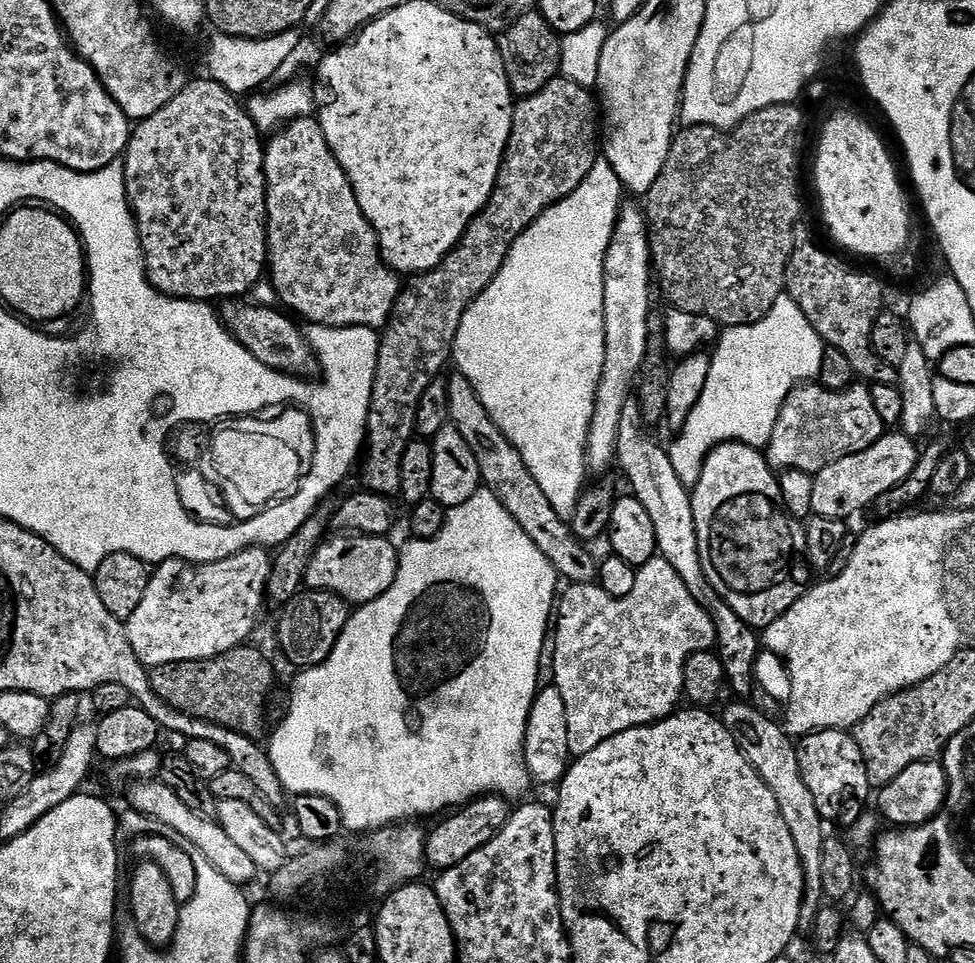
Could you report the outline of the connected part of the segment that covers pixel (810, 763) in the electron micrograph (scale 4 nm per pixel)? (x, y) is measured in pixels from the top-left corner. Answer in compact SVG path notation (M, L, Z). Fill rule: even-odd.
M828 728L818 732L812 732L803 737L797 745L799 754L799 766L802 769L802 778L814 797L818 812L822 814L826 822L840 819L852 807L854 802L860 802L871 795L872 787L869 775L866 774L866 766L862 759L862 752L855 739L845 729Z

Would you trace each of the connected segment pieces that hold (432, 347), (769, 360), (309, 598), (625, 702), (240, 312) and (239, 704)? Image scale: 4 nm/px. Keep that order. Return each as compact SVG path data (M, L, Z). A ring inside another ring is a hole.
M565 78L551 80L546 87L538 90L538 94L525 96L515 101L512 109L512 129L508 145L502 158L502 166L498 170L498 178L494 182L494 190L486 202L486 206L466 226L462 238L442 258L437 268L429 272L417 272L412 280L403 285L400 296L388 323L379 333L380 345L376 355L376 373L368 410L368 426L366 443L362 448L362 459L358 464L360 480L365 489L377 492L389 498L395 497L400 491L398 482L402 470L402 454L406 446L416 436L416 414L418 402L426 386L441 375L444 363L453 359L456 347L458 326L462 326L462 318L466 310L494 282L498 270L506 262L514 242L533 222L550 206L554 206L562 198L566 198L578 186L584 183L592 167L598 159L598 141L601 139L601 121L598 119L598 100L589 89Z
M791 302L775 304L768 318L759 320L757 324L747 324L741 328L724 328L719 333L714 344L716 352L711 353L712 365L710 378L706 378L706 390L702 390L698 406L690 410L686 426L682 426L682 430L674 436L674 459L678 478L682 478L682 482L689 490L696 487L706 458L718 445L745 444L751 448L767 449L770 434L774 434L774 426L778 422L778 414L792 389L815 381L819 377L825 347L820 335L808 326L806 314L802 314L800 307Z
M301 590L288 604L283 605L281 612L284 613L281 614L280 621L276 624L276 640L280 643L280 652L293 664L293 669L303 670L318 666L328 657L330 650L334 650L342 630L348 624L350 605L347 600L338 598L329 592Z
M663 558L646 562L639 568L634 582L634 590L630 590L630 594L626 594L626 598L614 598L610 594L606 594L606 590L602 590L599 583L568 584L565 589L565 592L563 589L562 595L559 597L558 611L554 616L556 645L553 648L551 645L550 648L553 676L551 679L556 688L561 691L562 699L565 702L567 733L569 735L568 755L575 758L590 754L590 750L594 750L594 746L602 746L602 742L614 738L614 734L622 734L631 728L644 728L648 724L657 724L659 720L665 720L666 717L673 715L678 708L676 703L684 696L684 667L690 654L709 651L715 645L716 631L710 614L706 614L706 610L702 610L702 606L694 598L694 594L690 594L690 590L686 590L686 582L682 582L682 578L678 578L674 566L670 566L670 562L666 562Z
M248 302L225 303L221 307L224 309L219 309L218 316L223 327L244 347L245 353L251 359L253 356L257 360L255 362L257 365L271 368L273 372L291 374L297 378L303 377L305 375L303 372L317 371L316 357L312 354L312 347L308 345L307 335L287 311L279 307L267 308L264 304L244 303Z
M241 646L205 660L170 662L153 667L150 675L154 694L174 710L195 720L217 724L243 736L263 737L264 707L276 684L276 672L271 662L252 647Z

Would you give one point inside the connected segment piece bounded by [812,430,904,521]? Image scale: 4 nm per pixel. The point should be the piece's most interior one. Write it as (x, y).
(844, 488)

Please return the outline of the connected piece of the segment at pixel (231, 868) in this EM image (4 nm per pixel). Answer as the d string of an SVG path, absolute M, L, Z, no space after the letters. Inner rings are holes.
M159 778L141 779L132 786L128 792L128 800L132 803L133 810L149 816L154 823L164 827L161 829L167 830L173 837L179 838L185 845L195 849L199 856L210 862L210 866L214 866L214 870L218 870L218 874L226 874L230 882L241 886L248 886L248 883L258 876L254 861L226 835L226 830L222 830L222 826L217 824L215 819L190 809L178 798L174 790L164 785Z

